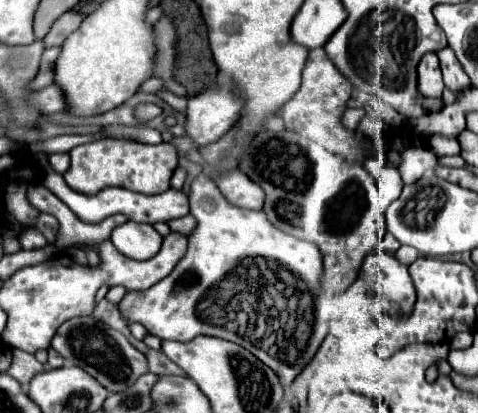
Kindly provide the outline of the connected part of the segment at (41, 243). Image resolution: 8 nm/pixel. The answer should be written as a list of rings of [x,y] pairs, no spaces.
[[[29,230],[27,234],[23,234],[19,238],[19,242],[21,242],[21,248],[23,250],[39,250],[39,248],[45,248],[47,246],[47,240],[37,230]]]

